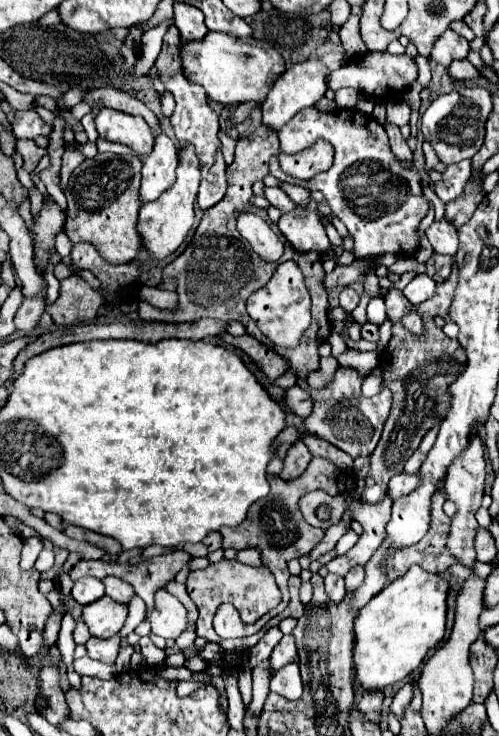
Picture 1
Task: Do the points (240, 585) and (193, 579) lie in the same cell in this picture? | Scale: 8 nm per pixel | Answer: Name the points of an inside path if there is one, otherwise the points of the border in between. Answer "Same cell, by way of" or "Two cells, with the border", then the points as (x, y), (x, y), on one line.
Same cell, by way of (216, 583)

